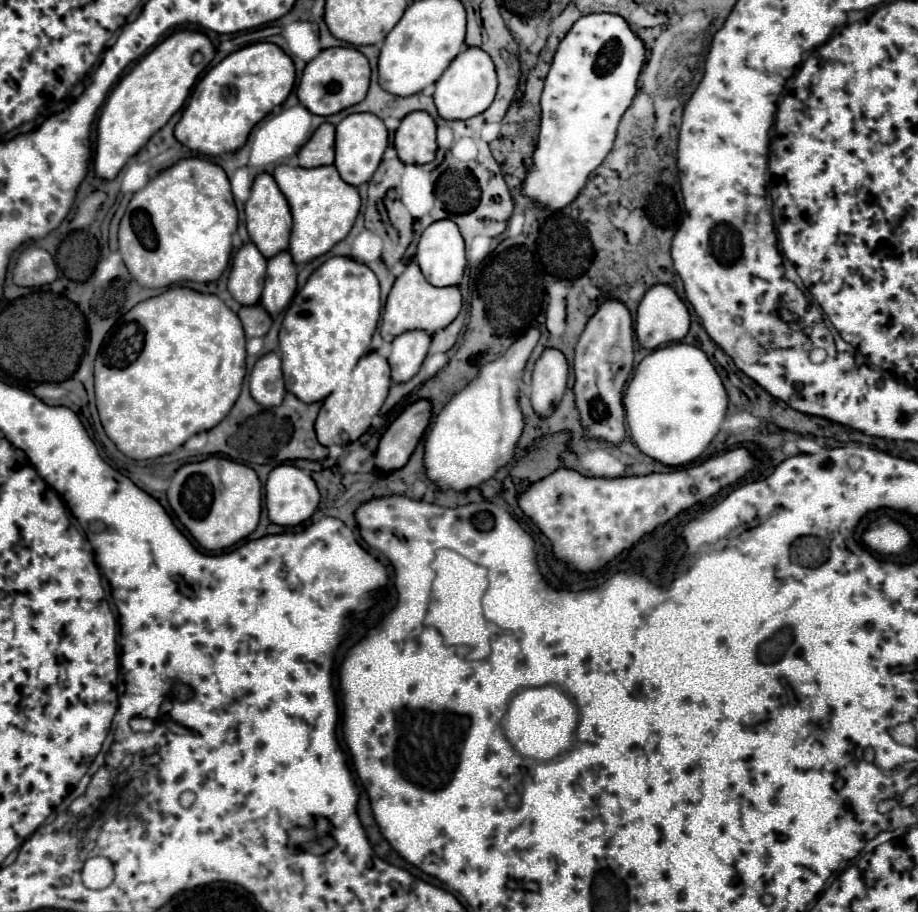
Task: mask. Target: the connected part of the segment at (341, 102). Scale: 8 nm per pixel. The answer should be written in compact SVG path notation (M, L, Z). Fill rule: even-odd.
M327 48L327 50L321 50L319 56L315 56L315 60L311 60L305 66L297 86L297 98L311 114L331 116L363 100L369 88L369 76L371 76L369 62L359 50Z

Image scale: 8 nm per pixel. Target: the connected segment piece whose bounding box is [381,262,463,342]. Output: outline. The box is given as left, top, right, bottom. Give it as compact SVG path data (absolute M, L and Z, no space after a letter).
M409 262L405 272L395 280L383 312L383 324L381 324L381 336L385 342L391 342L395 336L409 332L409 330L425 330L427 334L435 334L437 330L447 328L461 310L461 294L457 286L449 288L435 288L431 286L425 276L421 274L419 266L415 262Z

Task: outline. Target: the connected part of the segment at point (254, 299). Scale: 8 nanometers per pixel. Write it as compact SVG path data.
M253 242L243 244L233 258L229 274L229 292L241 304L257 304L263 292L267 259L261 256Z

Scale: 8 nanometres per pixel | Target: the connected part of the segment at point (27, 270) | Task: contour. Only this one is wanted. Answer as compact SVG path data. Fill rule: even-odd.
M27 246L13 268L13 282L17 286L45 286L51 284L55 276L57 264L53 256L39 246Z

